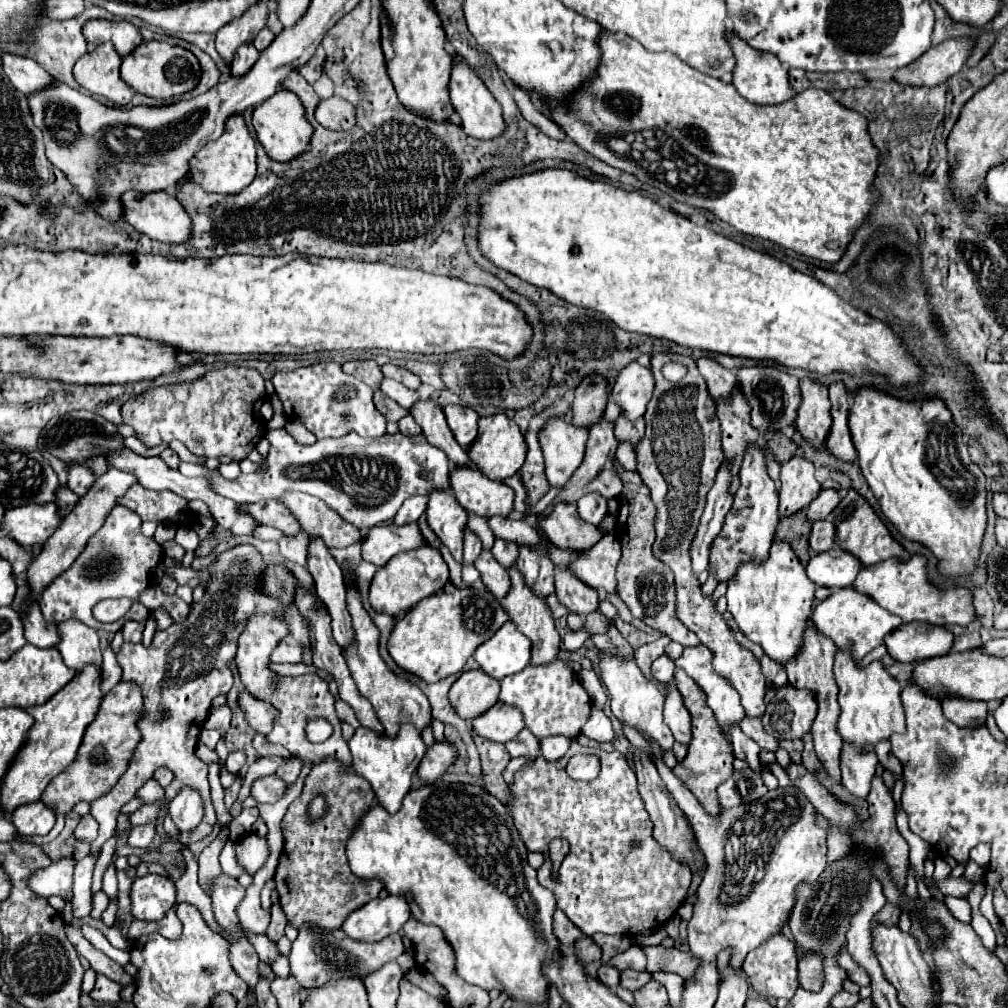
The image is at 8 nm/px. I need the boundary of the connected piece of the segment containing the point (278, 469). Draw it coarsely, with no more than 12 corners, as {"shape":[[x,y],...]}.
{"shape":[[268,431],[262,473],[212,489],[236,503],[320,497],[358,529],[450,487],[422,435],[298,445]]}

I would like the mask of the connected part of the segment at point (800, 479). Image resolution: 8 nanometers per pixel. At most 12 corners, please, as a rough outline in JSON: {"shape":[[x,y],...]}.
{"shape":[[814,465],[782,467],[780,517],[802,511],[820,491]]}

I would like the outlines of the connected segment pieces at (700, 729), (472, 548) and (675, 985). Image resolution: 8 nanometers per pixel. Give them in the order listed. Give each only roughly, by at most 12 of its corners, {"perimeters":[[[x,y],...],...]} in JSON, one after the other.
{"perimeters":[[[680,669],[674,685],[692,715],[688,755],[674,775],[710,815],[716,789],[734,771],[700,687]],[[466,529],[464,565],[474,565],[482,551],[480,539]],[[668,971],[652,975],[666,989],[670,1001],[678,1003],[682,995],[680,975]]]}

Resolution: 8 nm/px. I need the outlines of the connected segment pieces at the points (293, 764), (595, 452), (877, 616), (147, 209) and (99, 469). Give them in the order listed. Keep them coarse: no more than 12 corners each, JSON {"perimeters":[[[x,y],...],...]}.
{"perimeters":[[[290,757],[278,769],[284,783],[294,785],[302,769],[300,759]],[[592,425],[586,457],[552,505],[588,491],[620,497],[614,427]],[[834,591],[812,611],[816,631],[860,661],[902,619]],[[166,191],[124,195],[124,219],[154,241],[180,245],[192,219]],[[90,457],[86,465],[96,478],[109,469],[104,457]]]}

